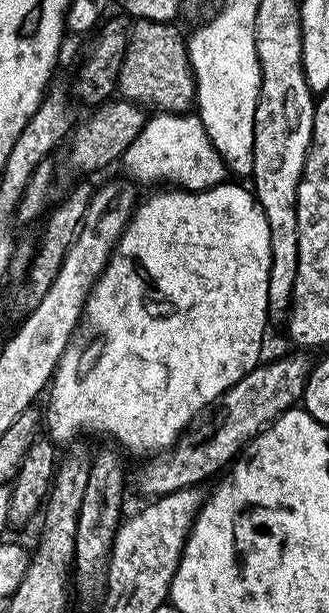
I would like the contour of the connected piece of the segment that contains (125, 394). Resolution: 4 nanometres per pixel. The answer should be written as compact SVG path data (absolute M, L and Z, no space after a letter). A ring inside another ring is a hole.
M225 182L215 186L215 188L204 189L202 192L192 192L185 190L172 190L176 192L154 192L146 201L139 203L135 207L131 217L130 223L126 225L126 229L122 232L122 236L118 239L118 245L114 247L114 253L110 256L110 260L106 263L106 269L98 275L98 280L94 283L93 288L90 289L90 296L86 299L86 306L82 313L80 321L80 334L75 335L71 339L70 344L64 350L64 354L60 358L60 362L56 366L54 375L48 385L48 397L50 401L46 404L46 416L44 412L44 428L48 431L49 439L53 440L55 445L70 446L75 443L85 432L99 432L102 436L111 436L113 443L117 445L123 453L129 454L131 452L134 456L142 456L141 458L149 458L157 453L165 452L170 448L182 431L188 427L193 420L195 420L203 408L209 408L214 401L219 400L222 395L228 391L233 384L240 382L240 378L244 378L251 370L258 367L260 357L258 355L262 352L262 335L266 332L266 324L268 325L268 274L270 273L270 231L268 230L268 218L264 218L264 210L260 206L257 196L249 187L241 188L238 184L232 182ZM98 340L98 357L94 360L94 343Z

